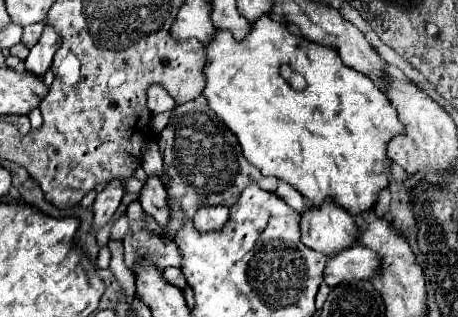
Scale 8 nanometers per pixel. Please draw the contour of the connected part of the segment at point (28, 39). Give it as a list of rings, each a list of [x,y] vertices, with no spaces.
[[[37,23],[37,25],[29,25],[29,27],[23,27],[23,43],[27,45],[27,47],[33,47],[37,41],[39,41],[39,37],[41,37],[41,31],[43,31],[43,23]]]

